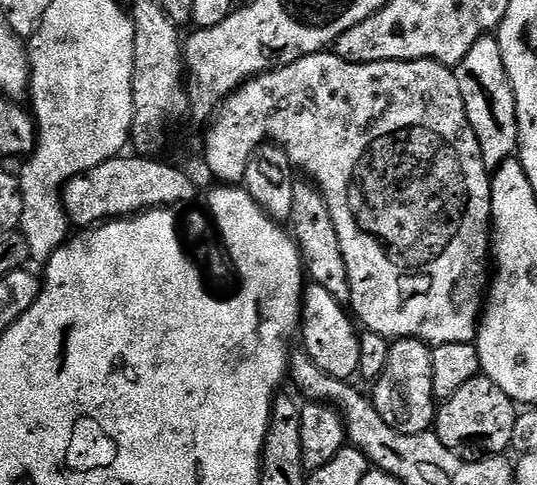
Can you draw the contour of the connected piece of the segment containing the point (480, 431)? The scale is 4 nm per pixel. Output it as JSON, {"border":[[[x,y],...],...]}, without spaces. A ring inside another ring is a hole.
{"border":[[[485,374],[473,377],[453,397],[442,400],[435,412],[433,433],[451,451],[462,452],[468,447],[488,456],[506,452],[513,441],[513,425],[517,425],[517,404]]]}

